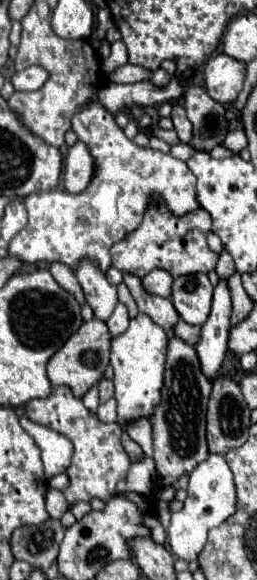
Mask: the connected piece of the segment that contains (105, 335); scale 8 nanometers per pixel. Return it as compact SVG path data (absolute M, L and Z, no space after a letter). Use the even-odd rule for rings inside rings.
M93 318L89 322L83 322L81 328L63 344L61 350L55 352L55 356L47 364L47 376L53 386L69 386L77 398L81 398L97 380L103 376L105 368L109 366L109 328L105 322Z

